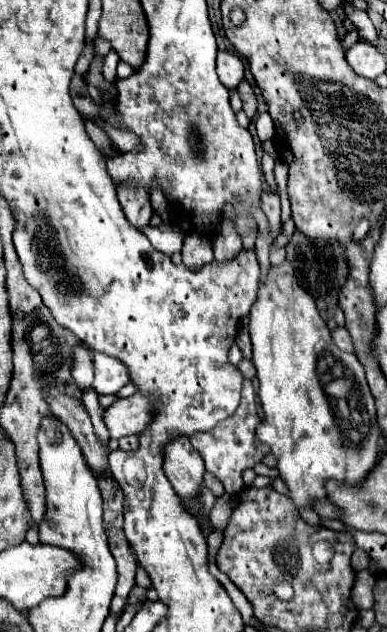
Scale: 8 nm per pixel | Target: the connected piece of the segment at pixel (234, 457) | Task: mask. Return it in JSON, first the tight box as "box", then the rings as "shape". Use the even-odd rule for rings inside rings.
{"box":[191,380,269,494],"shape":[[[251,380],[243,382],[243,396],[241,396],[241,404],[235,410],[233,416],[229,416],[227,420],[223,420],[221,424],[217,424],[213,430],[209,432],[201,432],[191,436],[191,446],[201,454],[201,458],[205,460],[205,470],[209,474],[213,474],[225,488],[227,494],[237,494],[243,488],[243,472],[247,468],[253,468],[255,464],[263,462],[265,454],[269,454],[269,448],[263,446],[257,436],[255,436],[255,428],[261,422],[261,418],[257,416],[257,402],[255,402],[255,390],[251,386]]]}

